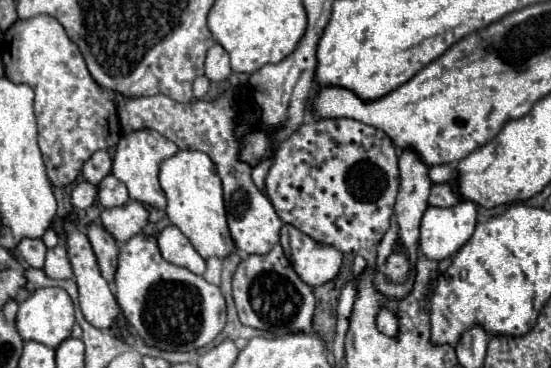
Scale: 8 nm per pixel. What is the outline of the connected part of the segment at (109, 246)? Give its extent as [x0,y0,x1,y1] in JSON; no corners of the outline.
[86,224,118,282]

